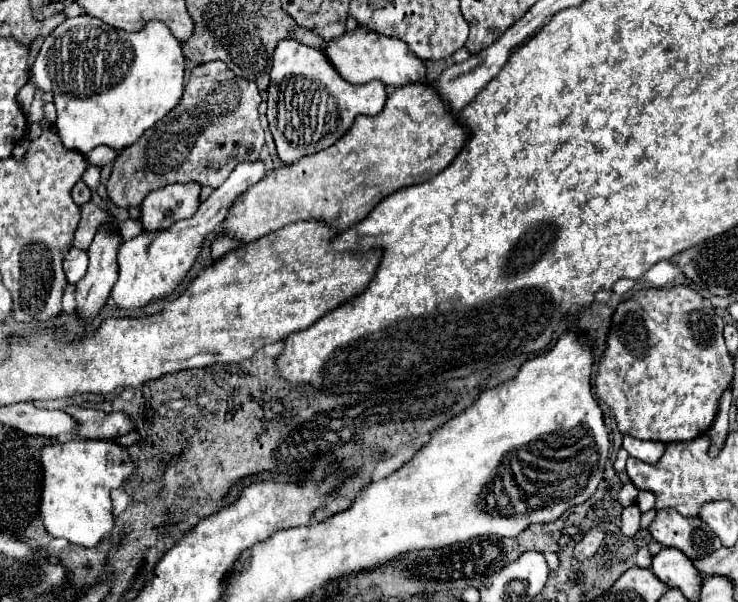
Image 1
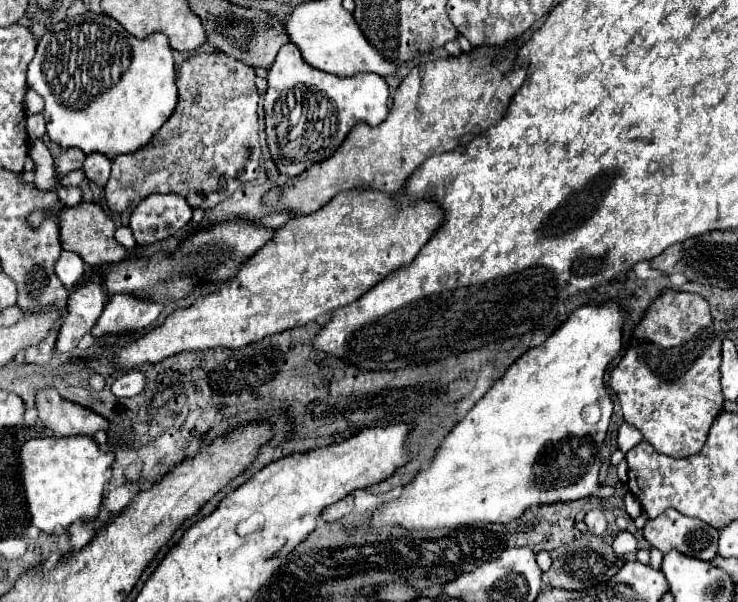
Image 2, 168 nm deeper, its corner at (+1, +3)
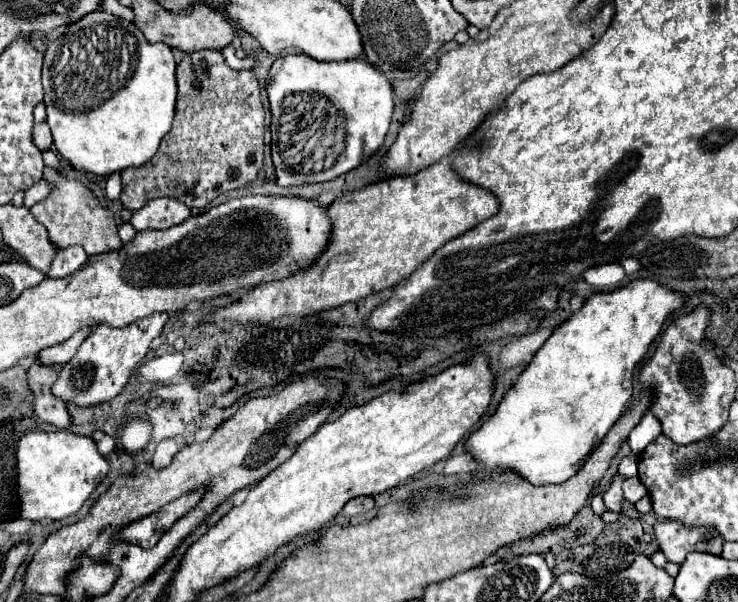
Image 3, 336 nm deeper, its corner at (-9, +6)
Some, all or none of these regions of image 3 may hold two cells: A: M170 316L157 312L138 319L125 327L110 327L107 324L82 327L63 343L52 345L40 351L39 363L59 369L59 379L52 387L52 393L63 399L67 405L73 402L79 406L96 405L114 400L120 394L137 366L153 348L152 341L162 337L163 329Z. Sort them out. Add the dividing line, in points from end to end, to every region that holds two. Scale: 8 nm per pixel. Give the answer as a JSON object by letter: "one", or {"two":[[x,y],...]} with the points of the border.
{"A":{"two":[[94,327],[75,353],[59,367]]}}

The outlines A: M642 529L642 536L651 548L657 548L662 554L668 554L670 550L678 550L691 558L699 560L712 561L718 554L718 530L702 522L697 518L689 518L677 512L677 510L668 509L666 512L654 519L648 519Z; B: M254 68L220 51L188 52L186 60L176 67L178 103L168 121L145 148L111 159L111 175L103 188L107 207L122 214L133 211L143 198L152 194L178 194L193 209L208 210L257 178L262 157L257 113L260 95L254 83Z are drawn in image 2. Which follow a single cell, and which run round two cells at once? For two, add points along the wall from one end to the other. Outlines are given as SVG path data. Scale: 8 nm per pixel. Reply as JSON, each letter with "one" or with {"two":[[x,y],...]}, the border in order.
{"A":"one","B":"one"}

